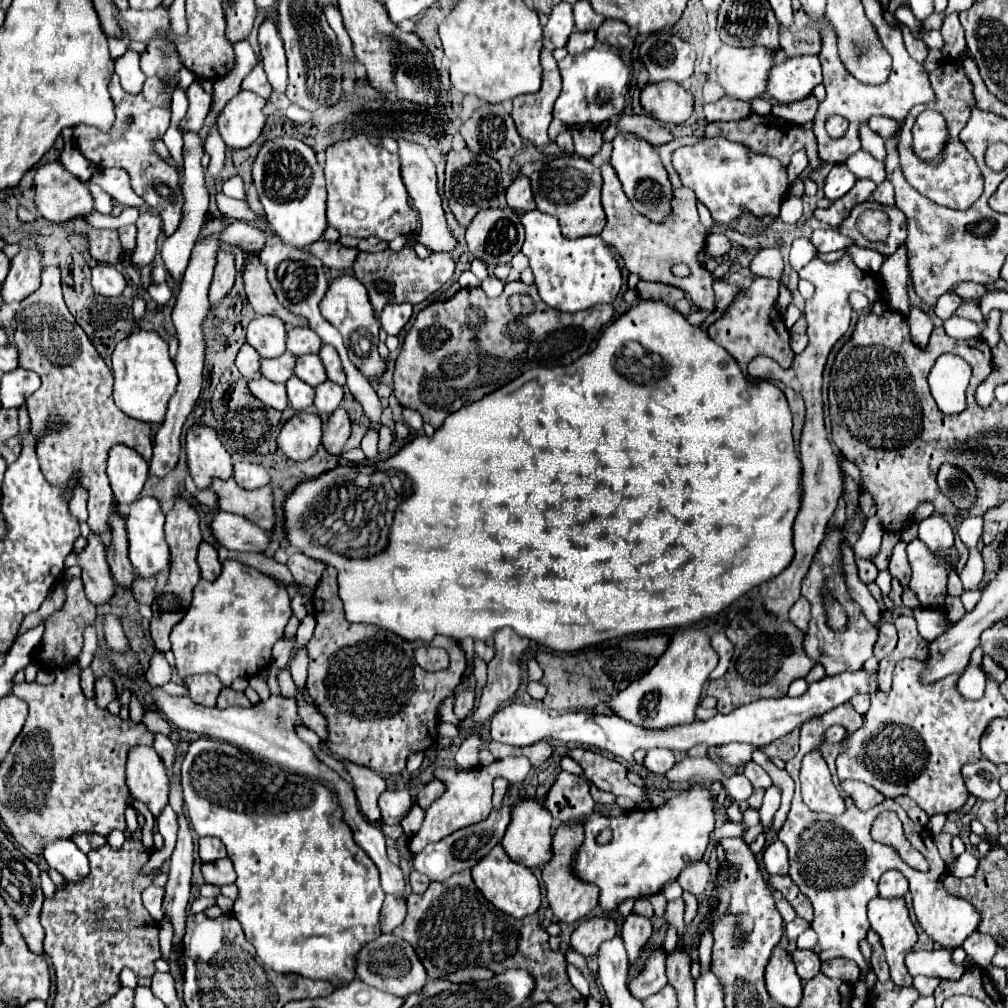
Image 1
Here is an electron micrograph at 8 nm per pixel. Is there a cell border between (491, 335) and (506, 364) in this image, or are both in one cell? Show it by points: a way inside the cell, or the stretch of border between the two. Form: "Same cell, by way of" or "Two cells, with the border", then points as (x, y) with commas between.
Same cell, by way of (498, 349)

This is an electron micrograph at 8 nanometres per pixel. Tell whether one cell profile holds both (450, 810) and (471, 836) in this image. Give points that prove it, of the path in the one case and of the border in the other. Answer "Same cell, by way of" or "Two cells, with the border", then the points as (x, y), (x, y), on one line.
Two cells, with the border (413, 854), (421, 853), (426, 848), (426, 845), (441, 841), (444, 837), (458, 832), (458, 829), (478, 824), (480, 821), (487, 819), (493, 809)

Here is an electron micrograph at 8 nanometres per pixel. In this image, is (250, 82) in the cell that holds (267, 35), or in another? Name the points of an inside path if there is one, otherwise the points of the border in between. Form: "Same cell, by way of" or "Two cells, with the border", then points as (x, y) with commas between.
Two cells, with the border (262, 62), (262, 65), (264, 65), (264, 71), (266, 71), (268, 81), (270, 82), (270, 85), (272, 85), (273, 90)

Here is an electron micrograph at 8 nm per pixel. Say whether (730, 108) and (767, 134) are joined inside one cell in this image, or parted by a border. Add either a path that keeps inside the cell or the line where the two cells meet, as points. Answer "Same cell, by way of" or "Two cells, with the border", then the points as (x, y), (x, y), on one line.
Two cells, with the border (708, 122), (742, 120), (746, 117), (749, 117), (751, 115), (751, 112)

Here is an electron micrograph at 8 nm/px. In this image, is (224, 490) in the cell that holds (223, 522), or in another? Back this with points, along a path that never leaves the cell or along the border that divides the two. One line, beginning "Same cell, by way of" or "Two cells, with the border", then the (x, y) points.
Two cells, with the border (215, 511), (230, 512), (236, 515), (241, 515), (242, 517), (246, 517), (246, 519), (249, 519), (252, 523), (255, 523), (258, 527), (270, 531)

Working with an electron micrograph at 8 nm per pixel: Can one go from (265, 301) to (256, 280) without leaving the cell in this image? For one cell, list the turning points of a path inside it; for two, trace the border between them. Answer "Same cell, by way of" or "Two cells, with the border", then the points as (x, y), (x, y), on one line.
Same cell, by way of (261, 291)

